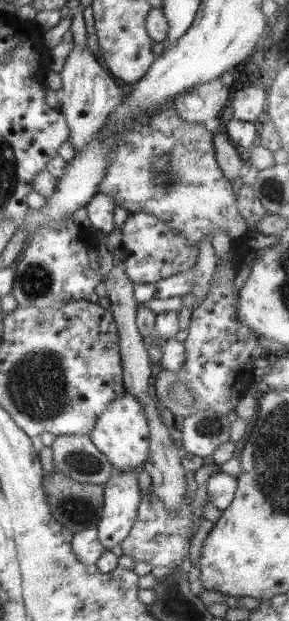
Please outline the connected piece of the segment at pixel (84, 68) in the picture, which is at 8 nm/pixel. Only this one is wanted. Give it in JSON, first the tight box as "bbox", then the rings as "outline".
{"bbox":[57,43,126,151],"outline":[[[73,43],[58,74],[61,78],[61,106],[57,111],[65,118],[68,127],[67,140],[77,151],[89,141],[94,131],[102,127],[106,115],[123,101],[126,96],[125,87],[102,68],[87,48]]]}

